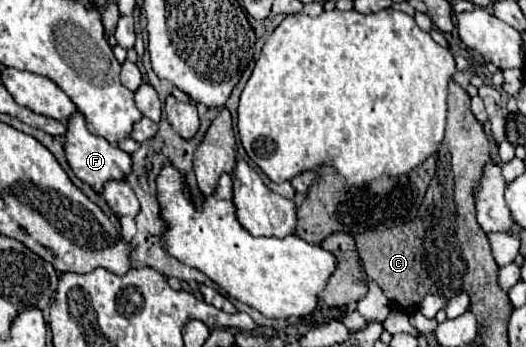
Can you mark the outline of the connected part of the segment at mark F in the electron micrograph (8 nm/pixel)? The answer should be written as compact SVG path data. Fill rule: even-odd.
M75 113L69 119L67 135L65 135L65 155L67 155L67 161L69 161L71 169L73 169L73 173L81 181L85 181L95 193L101 193L103 191L103 185L107 181L113 181L113 179L115 181L123 181L131 173L131 155L125 153L123 149L119 149L117 145L111 145L103 137L93 135L87 129L85 117L81 113Z

